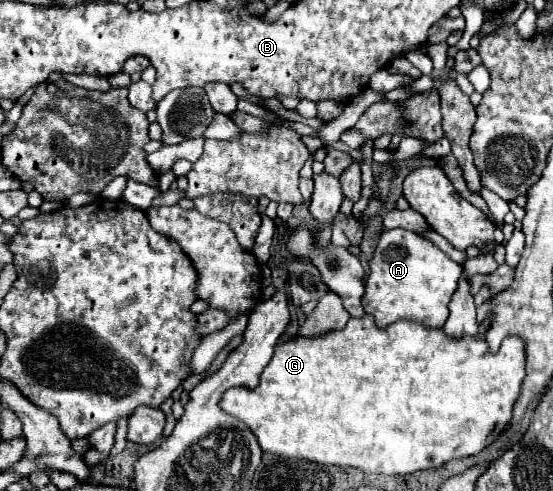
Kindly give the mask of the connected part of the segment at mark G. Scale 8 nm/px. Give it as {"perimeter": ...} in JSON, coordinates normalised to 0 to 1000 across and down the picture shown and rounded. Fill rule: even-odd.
{"perimeter":[[[658,642],[651,650],[633,650],[622,670],[597,674],[579,686],[561,690],[524,690],[517,699],[499,703],[499,719],[485,747],[474,756],[470,784],[463,792],[412,792],[398,817],[398,829],[423,845],[427,853],[441,857],[459,886],[467,890],[467,902],[474,919],[499,923],[524,935],[557,935],[582,947],[615,947],[615,951],[644,951],[662,963],[694,963],[694,967],[738,967],[749,959],[767,955],[792,955],[807,947],[814,935],[839,935],[857,931],[882,906],[890,906],[901,886],[922,866],[926,857],[926,829],[937,817],[944,776],[951,768],[951,711],[944,686],[915,686],[901,711],[901,719],[886,719],[879,695],[861,686],[810,686],[799,670],[774,670],[752,654],[712,654],[705,666],[684,666],[673,642]]]}

